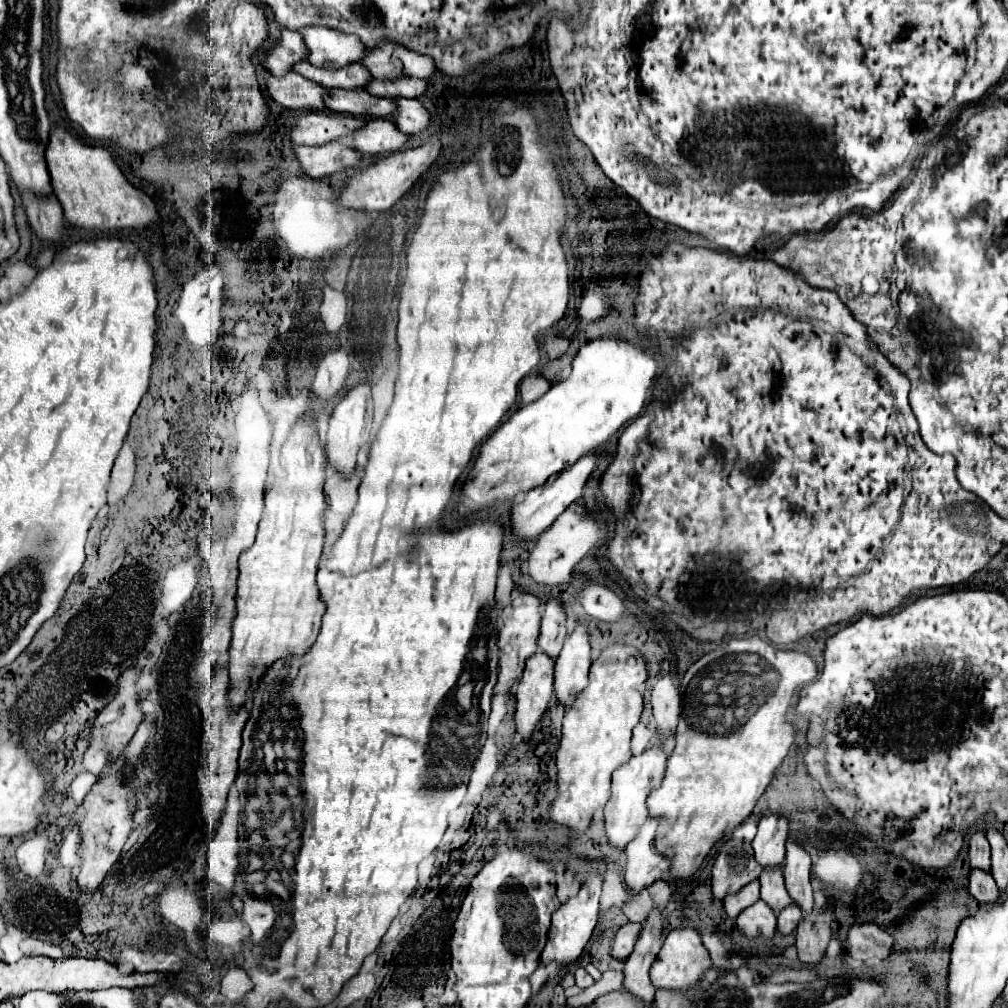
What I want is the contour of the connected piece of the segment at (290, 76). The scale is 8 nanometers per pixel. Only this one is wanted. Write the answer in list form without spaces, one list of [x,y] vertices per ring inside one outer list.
[[[265,71],[263,79],[269,97],[287,109],[325,109],[321,107],[321,91],[325,89],[295,71],[287,71],[283,77],[275,77]]]

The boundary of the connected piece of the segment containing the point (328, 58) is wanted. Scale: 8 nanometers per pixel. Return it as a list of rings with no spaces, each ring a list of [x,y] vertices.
[[[303,27],[301,35],[307,45],[307,61],[315,67],[343,67],[345,63],[357,63],[365,51],[359,37],[337,29]]]

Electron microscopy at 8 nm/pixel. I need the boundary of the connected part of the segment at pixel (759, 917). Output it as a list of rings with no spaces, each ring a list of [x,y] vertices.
[[[757,901],[751,907],[743,909],[737,917],[737,927],[749,937],[773,937],[777,929],[777,917],[771,907],[765,905],[765,901]]]

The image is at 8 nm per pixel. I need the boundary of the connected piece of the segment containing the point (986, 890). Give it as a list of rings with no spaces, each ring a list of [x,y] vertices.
[[[971,869],[971,873],[969,873],[969,893],[979,903],[995,901],[999,897],[999,889],[997,889],[993,875],[989,871],[981,871],[981,869]]]

